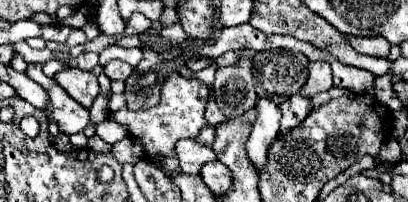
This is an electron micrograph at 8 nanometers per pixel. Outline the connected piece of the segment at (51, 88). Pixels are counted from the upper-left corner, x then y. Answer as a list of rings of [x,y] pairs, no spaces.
[[[28,64],[26,74],[48,92],[50,118],[56,122],[56,126],[62,134],[76,134],[86,128],[86,124],[90,120],[88,110],[84,106],[80,106],[76,100],[72,100],[64,92],[62,86],[58,86],[52,78],[48,78],[42,72],[42,64]]]

